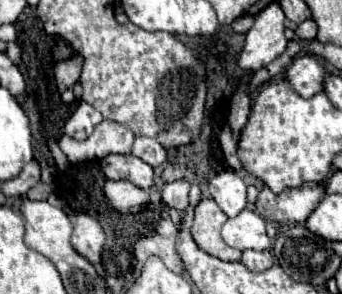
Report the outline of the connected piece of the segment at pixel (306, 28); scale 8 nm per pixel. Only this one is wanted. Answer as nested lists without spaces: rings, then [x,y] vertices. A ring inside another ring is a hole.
[[[306,19],[304,23],[300,23],[298,25],[298,29],[296,29],[296,35],[300,37],[300,39],[304,39],[304,41],[312,41],[312,39],[316,39],[316,23],[312,21],[312,19]]]

